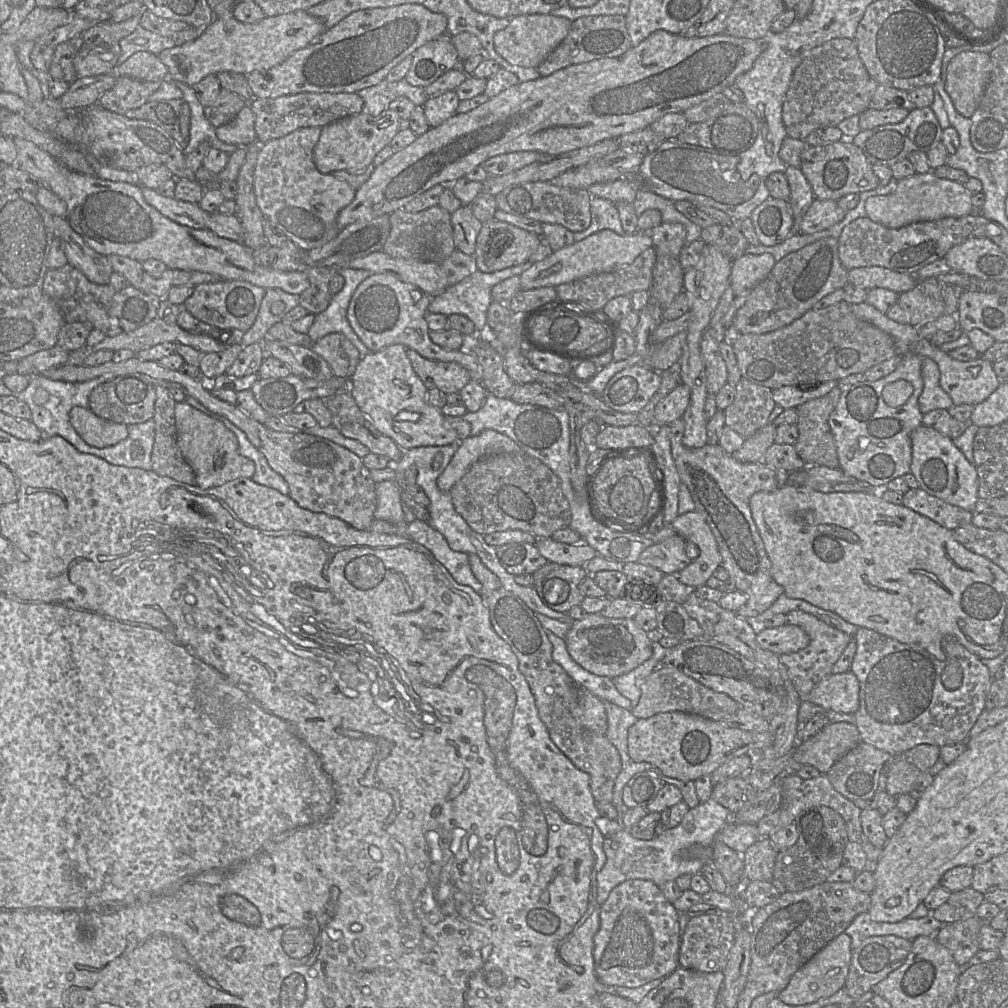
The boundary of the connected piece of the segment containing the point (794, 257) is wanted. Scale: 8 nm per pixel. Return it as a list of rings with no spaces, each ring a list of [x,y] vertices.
[[[822,238],[777,261],[767,277],[746,294],[746,301],[736,312],[732,325],[741,334],[763,334],[784,327],[812,309],[824,296],[845,288],[849,283],[847,272],[839,259],[838,238]]]

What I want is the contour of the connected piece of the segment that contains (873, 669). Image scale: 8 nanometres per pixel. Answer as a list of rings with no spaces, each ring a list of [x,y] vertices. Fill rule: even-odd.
[[[858,627],[853,639],[857,650],[850,671],[859,681],[859,708],[854,716],[862,742],[896,756],[920,744],[942,747],[968,741],[972,727],[985,709],[988,687],[993,679],[979,657],[968,650],[967,654],[959,654],[950,642],[946,648],[948,658],[940,661],[919,645],[904,644],[863,627]],[[949,662],[959,663],[962,669],[962,684],[955,690],[948,690],[942,683],[942,673]]]

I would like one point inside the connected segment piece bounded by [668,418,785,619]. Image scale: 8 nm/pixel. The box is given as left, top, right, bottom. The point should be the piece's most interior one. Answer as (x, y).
(720, 485)

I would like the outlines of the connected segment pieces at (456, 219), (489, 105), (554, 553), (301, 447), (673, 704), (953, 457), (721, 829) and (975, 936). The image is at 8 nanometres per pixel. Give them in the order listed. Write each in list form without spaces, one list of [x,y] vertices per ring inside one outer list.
[[[462,205],[452,213],[451,223],[456,249],[474,256],[476,239],[483,223],[474,216],[469,205]]]
[[[657,30],[620,56],[574,64],[549,76],[519,82],[478,107],[466,113],[456,113],[442,124],[430,128],[413,143],[376,166],[370,178],[356,190],[354,200],[339,212],[338,227],[343,229],[357,221],[390,215],[433,186],[453,183],[497,155],[519,151],[564,154],[649,127],[668,113],[684,113],[734,85],[736,78],[752,68],[765,48],[766,40],[738,38],[726,33],[687,38]]]
[[[537,538],[535,546],[548,561],[558,565],[583,566],[584,563],[597,556],[596,550],[581,541],[578,544],[566,544],[550,538]]]
[[[137,357],[118,363],[109,361],[93,367],[65,364],[39,371],[31,376],[42,375],[56,381],[77,383],[89,381],[107,373],[143,374],[154,385],[180,388],[187,396],[193,396],[210,411],[225,416],[246,434],[249,441],[265,456],[269,466],[285,479],[289,486],[288,495],[300,507],[339,518],[360,530],[408,537],[407,521],[391,523],[374,518],[377,504],[376,483],[370,476],[370,470],[363,464],[359,456],[331,440],[306,432],[285,433],[271,430],[242,410],[218,399],[212,394],[205,381],[195,380],[182,374],[179,370],[173,371],[159,366],[155,361],[143,361]]]
[[[659,664],[643,681],[639,701],[630,710],[637,718],[648,718],[657,713],[680,711],[719,721],[734,714],[739,708],[740,704],[729,695],[706,687],[674,666]]]
[[[923,424],[911,433],[911,473],[919,488],[944,502],[973,512],[978,498],[978,476],[976,468],[955,446],[952,439]]]
[[[713,798],[700,802],[690,808],[681,822],[674,828],[669,828],[661,835],[651,840],[641,840],[631,835],[627,829],[604,837],[603,850],[606,862],[597,873],[597,903],[602,905],[611,890],[618,884],[633,879],[649,880],[660,885],[667,881],[676,880],[683,874],[700,874],[705,863],[698,859],[685,857],[685,850],[693,844],[712,846],[715,839],[719,839],[739,854],[746,850],[760,838],[763,838],[755,824],[739,824],[733,820],[730,810]]]
[[[975,916],[945,924],[937,933],[936,940],[951,952],[959,966],[964,965],[980,951],[979,933],[984,923],[986,922]]]

